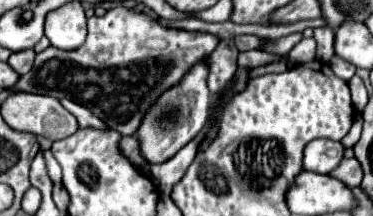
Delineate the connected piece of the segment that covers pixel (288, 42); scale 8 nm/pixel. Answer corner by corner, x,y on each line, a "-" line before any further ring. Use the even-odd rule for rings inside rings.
293,33
293,35
281,37
281,39
277,39
277,41
273,43
273,53
275,53
275,55
285,57
285,55
293,49
293,45
295,45
295,43
299,43
301,39
303,39
303,35
301,35
301,33

